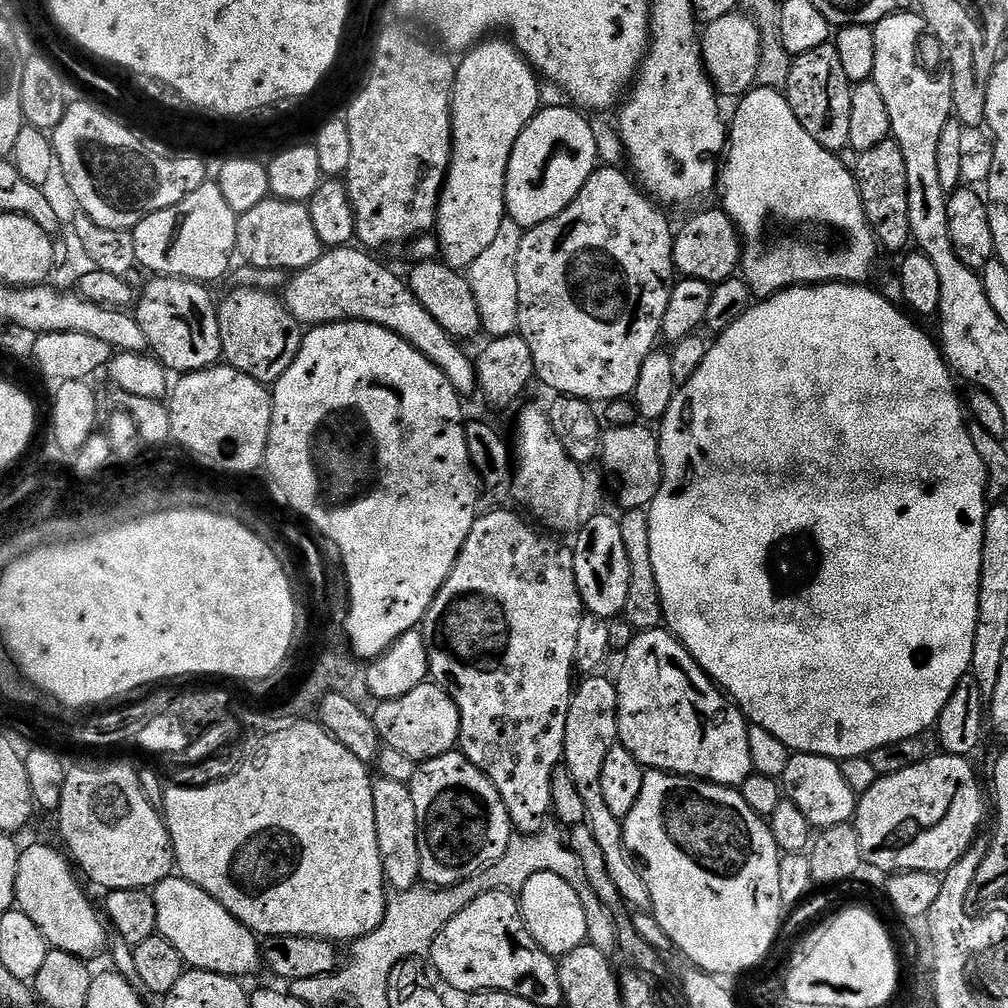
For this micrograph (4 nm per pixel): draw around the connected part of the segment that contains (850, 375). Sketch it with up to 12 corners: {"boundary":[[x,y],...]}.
{"boundary":[[787,288],[658,424],[664,624],[843,761],[969,675],[937,341]]}

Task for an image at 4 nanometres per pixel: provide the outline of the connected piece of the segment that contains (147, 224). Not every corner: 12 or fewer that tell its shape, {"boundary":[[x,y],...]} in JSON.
{"boundary":[[216,182],[131,229],[156,276],[229,275],[238,216]]}

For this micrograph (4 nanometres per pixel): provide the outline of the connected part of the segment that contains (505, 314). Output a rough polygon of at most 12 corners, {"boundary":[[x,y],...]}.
{"boundary":[[505,218],[466,275],[489,337],[518,329],[516,255]]}

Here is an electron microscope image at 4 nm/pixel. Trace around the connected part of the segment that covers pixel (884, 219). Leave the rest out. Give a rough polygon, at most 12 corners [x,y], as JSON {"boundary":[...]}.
{"boundary":[[889,138],[855,159],[856,184],[881,249],[903,253],[906,158]]}

